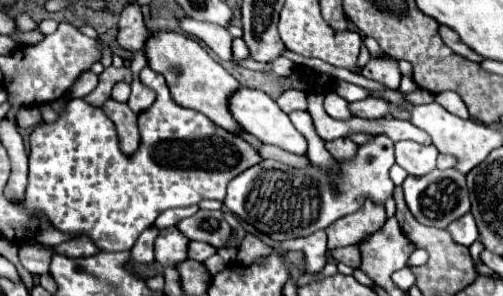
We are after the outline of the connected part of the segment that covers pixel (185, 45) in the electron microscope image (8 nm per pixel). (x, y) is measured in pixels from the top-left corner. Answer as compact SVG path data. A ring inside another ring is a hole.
M153 33L145 45L149 67L157 73L161 73L169 85L171 97L177 105L197 109L203 115L207 115L215 125L239 133L241 127L235 123L231 111L229 111L229 97L237 91L239 81L227 73L195 39L185 37L181 33Z

